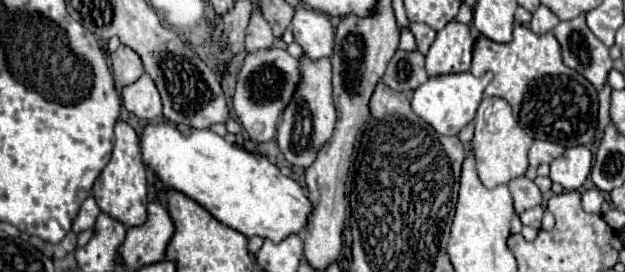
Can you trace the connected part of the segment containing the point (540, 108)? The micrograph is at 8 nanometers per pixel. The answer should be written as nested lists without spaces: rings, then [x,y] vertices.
[[[515,24],[513,40],[507,44],[499,44],[499,42],[493,42],[485,36],[479,36],[475,42],[475,48],[473,48],[471,74],[483,76],[485,72],[495,74],[493,82],[485,88],[485,96],[505,98],[513,108],[515,120],[531,138],[561,142],[561,146],[565,146],[565,148],[591,144],[591,138],[595,134],[595,126],[597,126],[597,92],[579,72],[575,72],[563,64],[559,42],[551,32],[535,34],[527,26]]]

